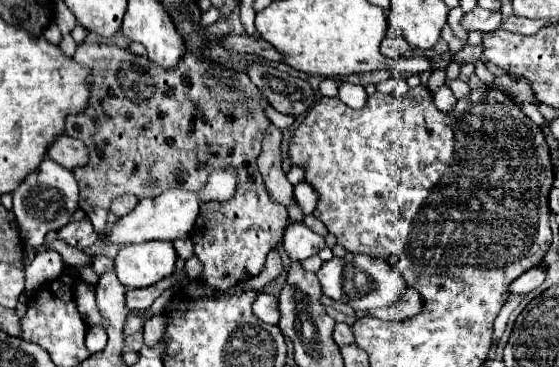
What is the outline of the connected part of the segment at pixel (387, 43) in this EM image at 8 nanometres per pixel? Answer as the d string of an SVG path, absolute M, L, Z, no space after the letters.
M390 33L388 37L384 37L380 45L380 53L390 59L402 59L402 55L408 51L410 51L410 45L402 37L398 37L398 33Z

